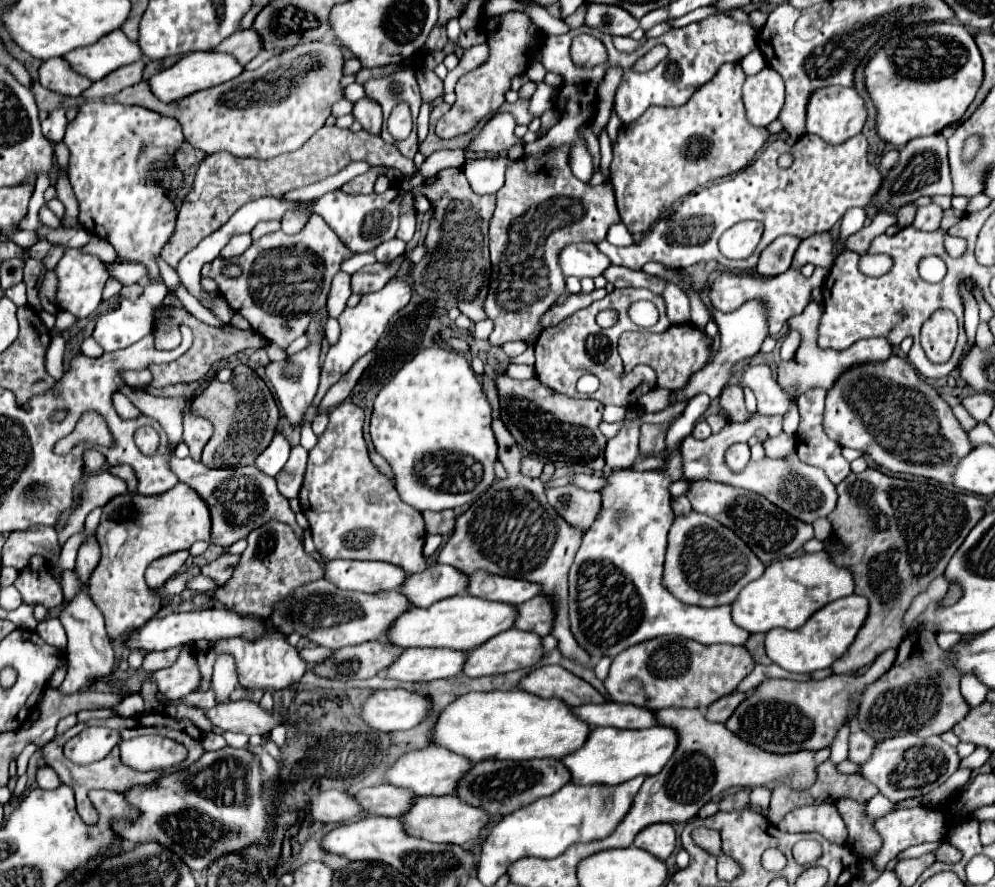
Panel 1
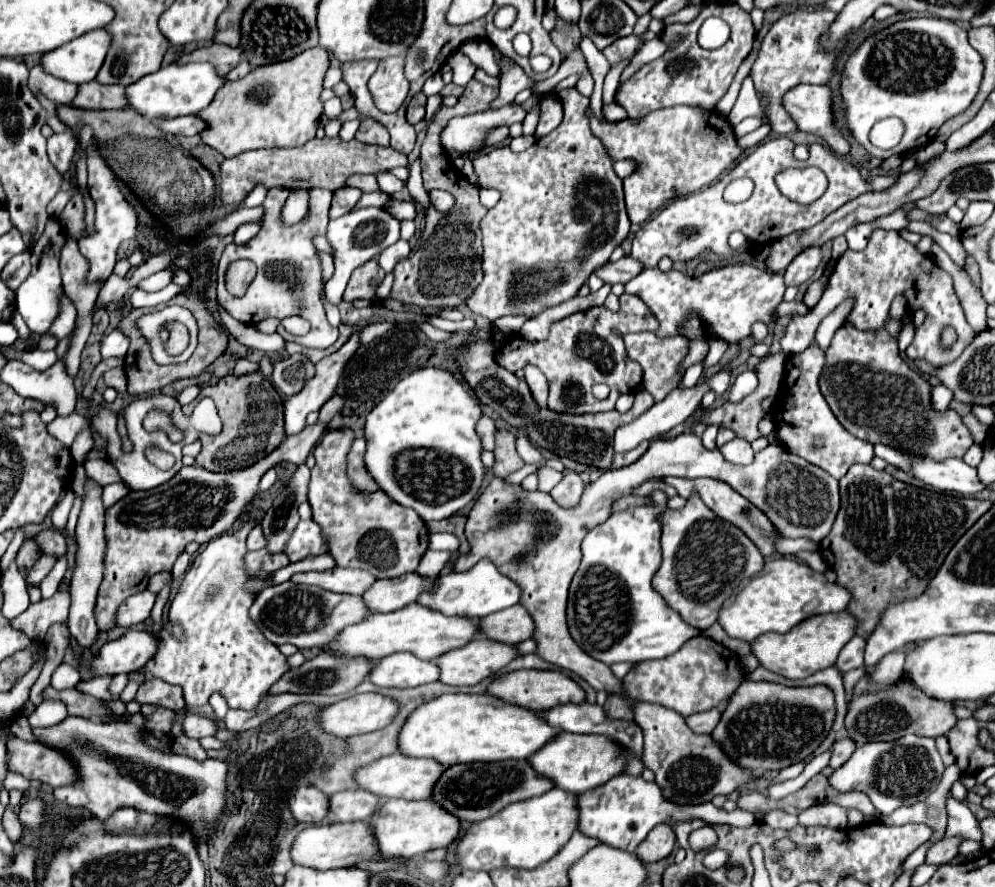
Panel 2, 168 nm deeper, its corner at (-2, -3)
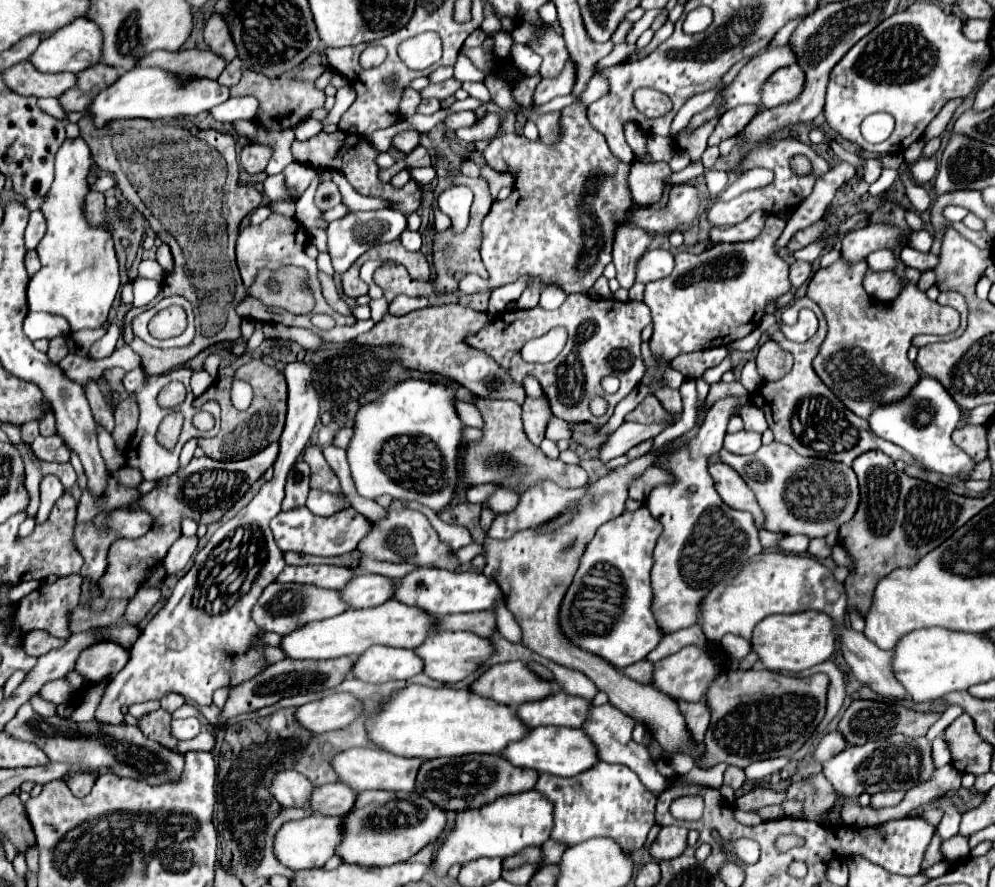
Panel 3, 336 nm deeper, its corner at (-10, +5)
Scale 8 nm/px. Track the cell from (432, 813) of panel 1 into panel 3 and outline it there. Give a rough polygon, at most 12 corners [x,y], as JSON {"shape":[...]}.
{"shape":[[358,792],[336,856],[406,862],[444,810],[418,792]]}

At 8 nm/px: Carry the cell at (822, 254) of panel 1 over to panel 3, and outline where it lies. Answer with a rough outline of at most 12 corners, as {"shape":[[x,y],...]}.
{"shape":[[800,260],[790,266],[790,284],[794,288],[808,282],[810,262]]}

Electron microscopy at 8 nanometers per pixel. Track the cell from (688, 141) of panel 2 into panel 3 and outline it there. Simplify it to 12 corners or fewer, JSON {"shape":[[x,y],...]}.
{"shape":[[666,162],[632,166],[628,190],[638,206],[656,204],[670,176]]}

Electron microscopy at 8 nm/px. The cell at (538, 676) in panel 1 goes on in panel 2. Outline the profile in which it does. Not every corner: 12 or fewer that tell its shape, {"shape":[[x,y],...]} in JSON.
{"shape":[[516,670],[488,686],[504,702],[544,712],[586,702],[558,670]]}

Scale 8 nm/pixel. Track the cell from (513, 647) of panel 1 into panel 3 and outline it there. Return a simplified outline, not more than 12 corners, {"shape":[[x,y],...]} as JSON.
{"shape":[[438,632],[414,652],[424,674],[458,682],[492,654],[488,638]]}

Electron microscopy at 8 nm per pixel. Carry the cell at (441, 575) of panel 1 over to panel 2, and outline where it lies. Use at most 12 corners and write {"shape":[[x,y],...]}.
{"shape":[[412,572],[376,580],[362,598],[370,612],[416,602],[436,578]]}

